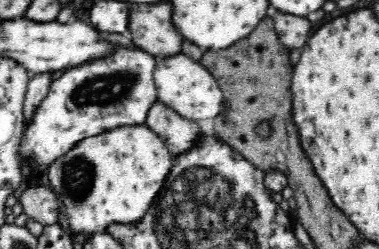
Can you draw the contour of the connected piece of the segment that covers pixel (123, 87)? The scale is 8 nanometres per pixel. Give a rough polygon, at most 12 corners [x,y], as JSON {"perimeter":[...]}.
{"perimeter":[[120,47],[52,81],[20,154],[146,125],[156,58]]}

